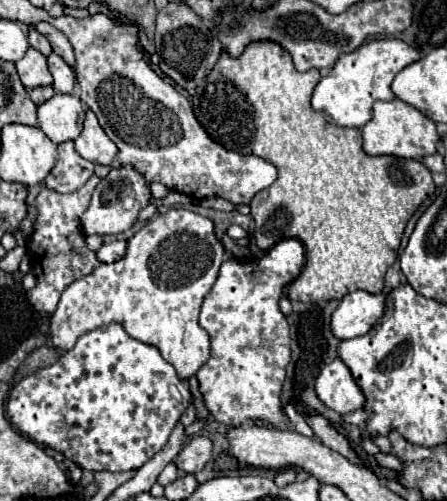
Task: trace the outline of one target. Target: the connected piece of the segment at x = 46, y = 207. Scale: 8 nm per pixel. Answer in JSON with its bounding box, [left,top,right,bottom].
[25,177,101,319]

